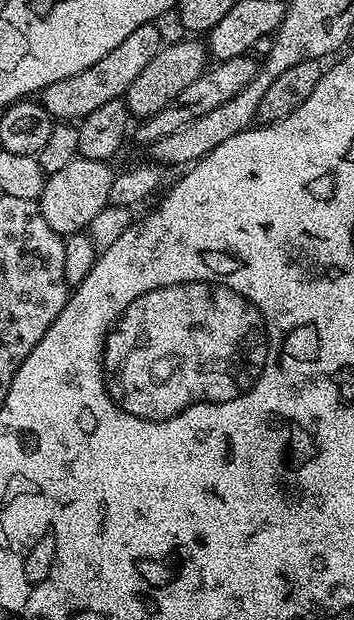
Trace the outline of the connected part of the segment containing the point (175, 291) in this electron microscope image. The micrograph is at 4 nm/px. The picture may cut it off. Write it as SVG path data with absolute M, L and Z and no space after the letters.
M210 276L170 280L170 284L142 288L106 324L102 344L98 344L98 380L102 380L102 392L114 404L114 412L158 428L158 424L170 424L170 420L186 416L190 408L222 408L222 404L254 396L254 388L262 384L266 364L270 364L270 344L274 344L270 340L270 320L266 320L266 312L262 312L262 304L254 296L238 292L226 280L210 280Z

